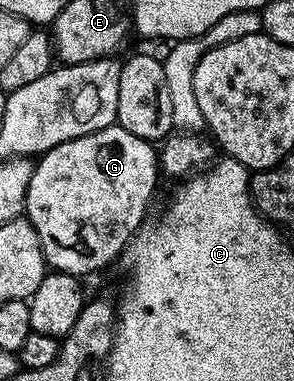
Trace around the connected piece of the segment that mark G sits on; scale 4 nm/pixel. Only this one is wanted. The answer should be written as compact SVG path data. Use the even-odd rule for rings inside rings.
M117 124L56 144L56 148L41 155L28 184L24 217L39 236L47 267L60 274L79 276L104 269L118 253L121 255L129 247L138 233L138 227L147 217L146 209L150 206L158 178L160 158L155 147Z

